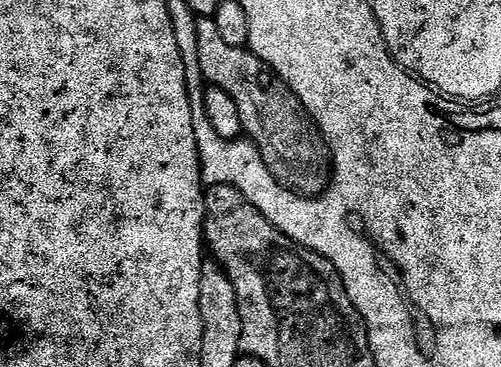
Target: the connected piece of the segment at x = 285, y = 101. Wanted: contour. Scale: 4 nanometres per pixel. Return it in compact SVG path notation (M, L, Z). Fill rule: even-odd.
M201 17L197 20L196 26L198 27L198 67L202 67L202 75L204 76L205 82L214 87L222 87L222 91L227 91L234 99L234 104L238 107L238 115L242 115L242 127L244 128L247 140L251 141L252 144L256 146L256 149L262 155L262 159L266 163L266 167L274 175L274 179L278 179L281 185L285 185L287 189L292 189L302 197L319 197L320 194L327 189L328 184L332 182L332 152L326 143L326 139L322 135L322 131L314 123L310 111L306 111L302 99L298 99L298 95L294 95L292 88L287 85L265 61L258 55L254 55L251 49L247 47L242 49L230 47L230 43L225 43L224 40L222 40L221 33L218 32L218 23L216 22L215 17Z

